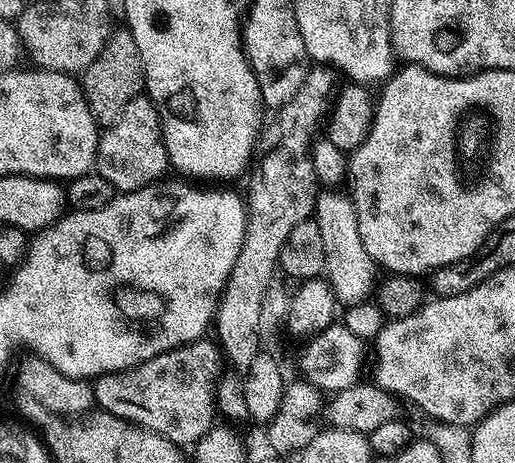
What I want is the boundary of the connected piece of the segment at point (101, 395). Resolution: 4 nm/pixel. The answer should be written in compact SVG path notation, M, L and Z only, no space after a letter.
M200 338L177 346L157 358L149 358L123 372L110 372L94 381L96 405L102 411L119 416L130 424L140 424L151 432L169 438L169 442L180 446L194 446L216 423L215 392L224 375L225 357L214 339Z

